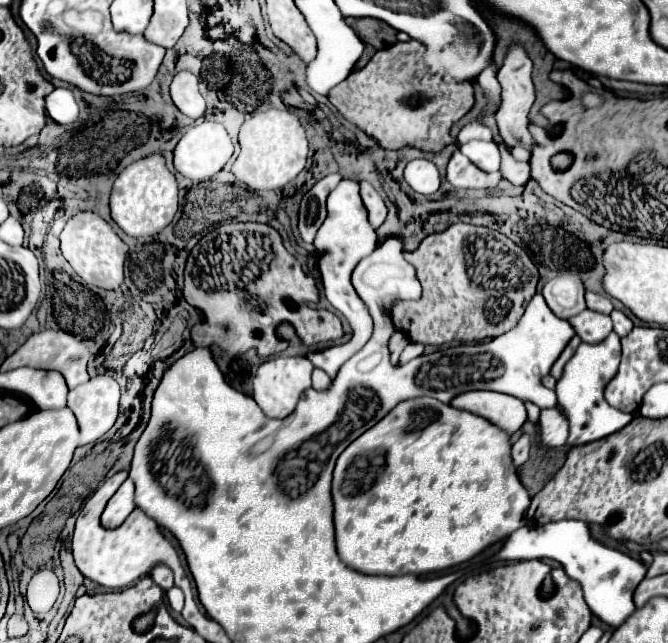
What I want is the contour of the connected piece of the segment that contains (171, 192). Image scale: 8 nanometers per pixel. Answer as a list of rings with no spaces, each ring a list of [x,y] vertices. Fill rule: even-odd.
[[[148,155],[140,161],[130,163],[122,175],[114,181],[110,209],[112,219],[120,225],[120,229],[132,237],[152,237],[158,235],[166,225],[172,223],[178,211],[178,183],[174,173],[166,167],[162,155]]]

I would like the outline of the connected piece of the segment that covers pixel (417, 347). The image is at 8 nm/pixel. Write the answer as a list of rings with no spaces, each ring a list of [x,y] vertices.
[[[410,342],[400,355],[400,364],[407,363],[408,361],[422,355],[424,353],[425,345],[416,342]]]

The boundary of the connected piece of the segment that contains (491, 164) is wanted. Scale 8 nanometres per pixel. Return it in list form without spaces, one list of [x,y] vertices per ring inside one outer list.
[[[468,141],[460,145],[462,155],[466,155],[478,169],[482,171],[498,171],[500,169],[500,151],[494,141]]]

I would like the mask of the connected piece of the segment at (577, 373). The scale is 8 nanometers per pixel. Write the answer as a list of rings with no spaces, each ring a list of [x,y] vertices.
[[[610,333],[602,343],[596,343],[596,345],[580,343],[574,357],[566,363],[564,375],[556,383],[556,395],[558,395],[558,403],[564,407],[568,415],[568,423],[570,423],[568,445],[570,447],[608,437],[632,421],[632,415],[622,413],[604,401],[604,387],[616,375],[618,365],[620,365],[620,355],[622,355],[620,337],[616,333]]]

